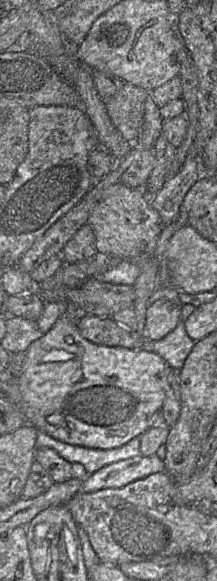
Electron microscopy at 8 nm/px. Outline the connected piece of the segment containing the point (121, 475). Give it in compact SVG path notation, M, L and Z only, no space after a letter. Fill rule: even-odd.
M156 454L152 456L138 455L125 460L120 460L109 464L98 471L88 475L83 481L82 486L79 489L81 493L95 492L101 489L107 488L120 488L133 481L143 479L151 474L164 472L165 464L163 459L158 457Z

